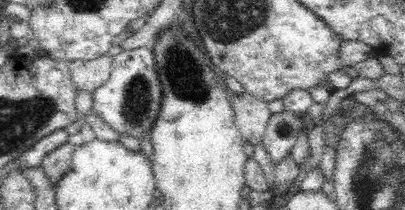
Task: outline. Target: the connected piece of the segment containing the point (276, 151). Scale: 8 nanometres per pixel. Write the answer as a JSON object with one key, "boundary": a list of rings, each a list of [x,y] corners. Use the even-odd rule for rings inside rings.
{"boundary":[[[286,110],[273,113],[269,117],[262,144],[273,162],[273,166],[277,166],[285,157],[290,155],[301,127],[296,114]]]}

